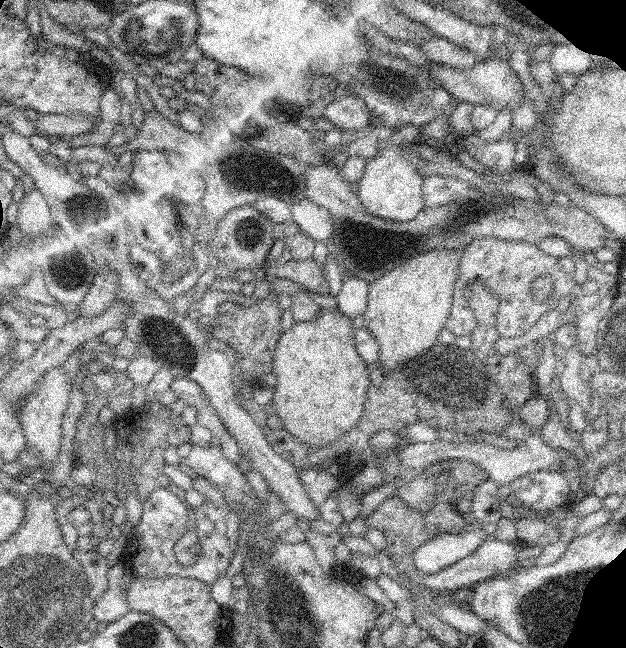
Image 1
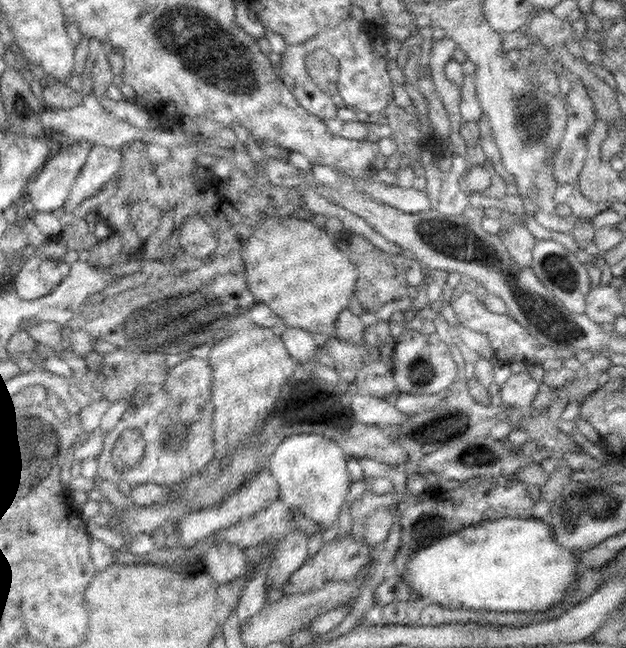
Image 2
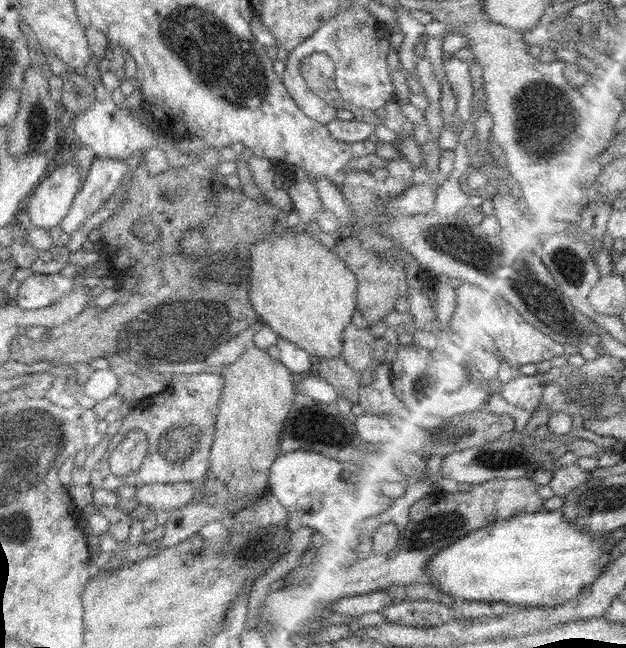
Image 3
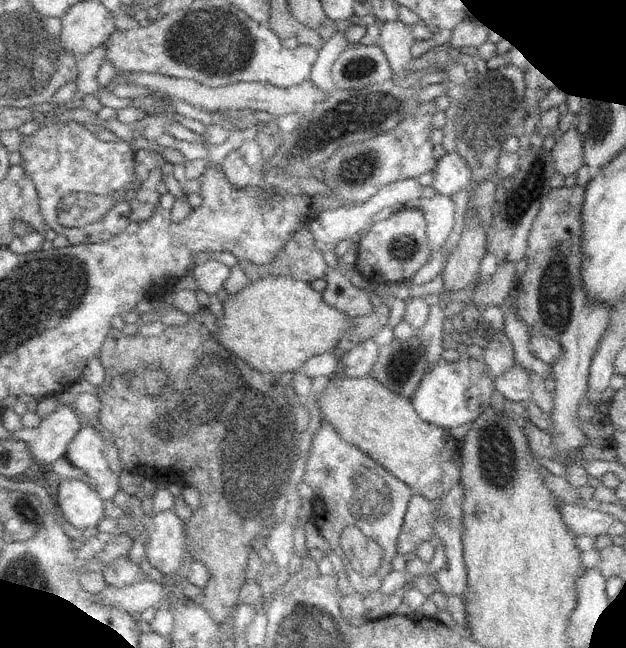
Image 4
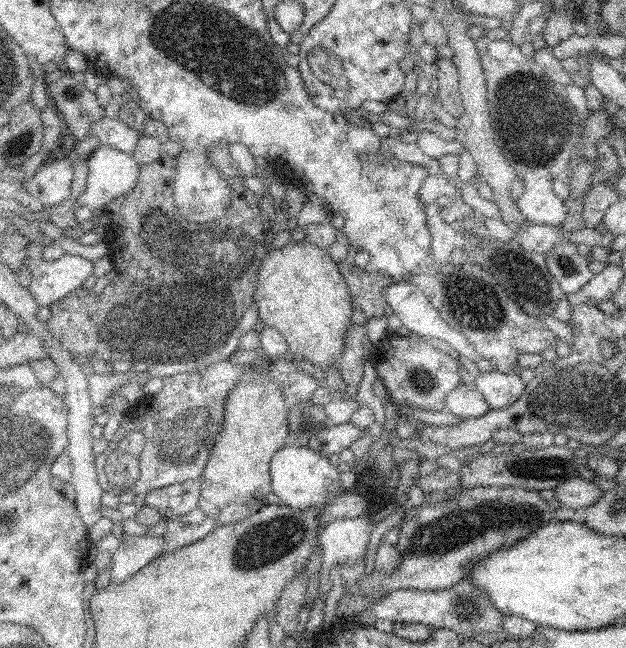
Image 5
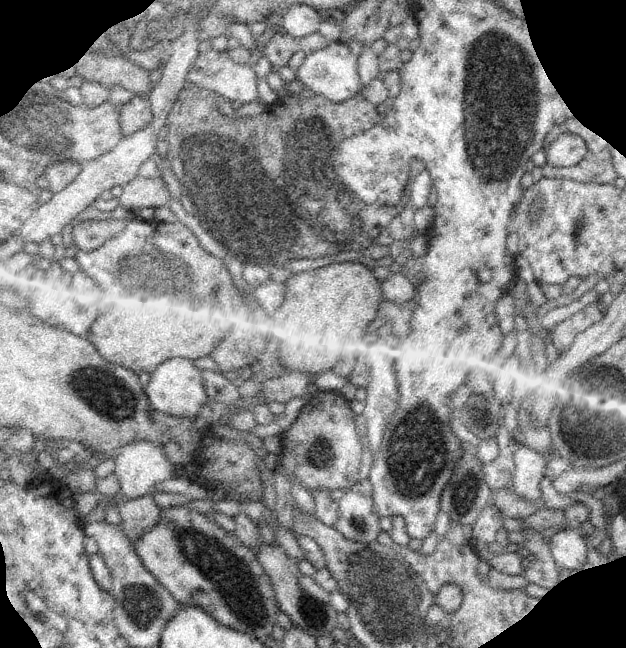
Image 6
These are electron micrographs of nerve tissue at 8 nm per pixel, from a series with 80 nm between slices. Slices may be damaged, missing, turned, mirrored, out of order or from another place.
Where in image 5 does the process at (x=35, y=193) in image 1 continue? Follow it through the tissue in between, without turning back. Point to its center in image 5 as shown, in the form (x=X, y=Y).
(x=600, y=287)

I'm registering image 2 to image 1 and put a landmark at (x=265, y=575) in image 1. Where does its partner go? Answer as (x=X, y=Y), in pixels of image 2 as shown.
(x=244, y=72)

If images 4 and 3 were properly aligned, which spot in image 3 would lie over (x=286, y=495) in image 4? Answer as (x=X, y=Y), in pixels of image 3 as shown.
(x=151, y=370)

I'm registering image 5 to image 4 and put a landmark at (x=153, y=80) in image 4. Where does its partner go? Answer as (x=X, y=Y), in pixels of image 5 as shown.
(x=474, y=81)

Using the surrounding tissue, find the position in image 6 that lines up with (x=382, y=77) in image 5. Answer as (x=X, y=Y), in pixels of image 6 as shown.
(x=554, y=261)

